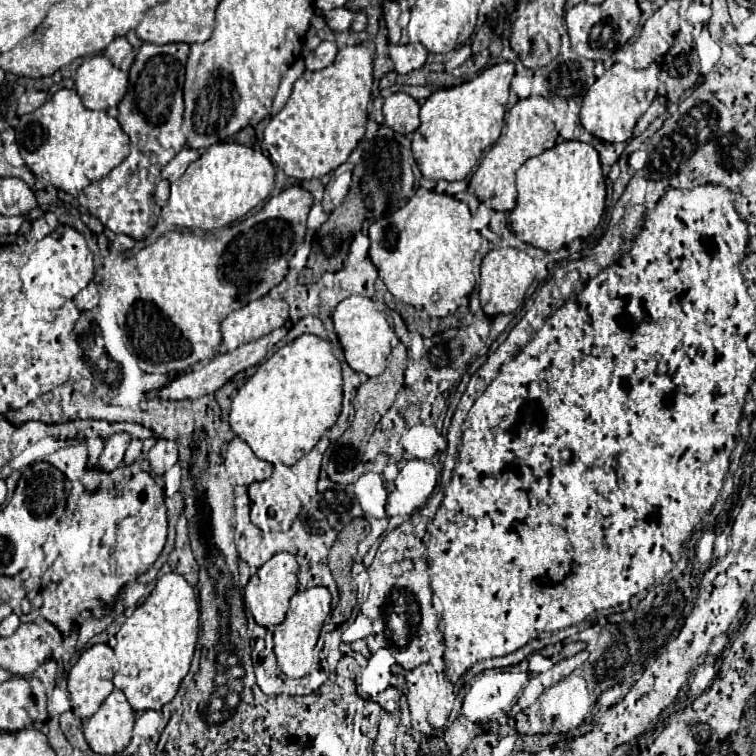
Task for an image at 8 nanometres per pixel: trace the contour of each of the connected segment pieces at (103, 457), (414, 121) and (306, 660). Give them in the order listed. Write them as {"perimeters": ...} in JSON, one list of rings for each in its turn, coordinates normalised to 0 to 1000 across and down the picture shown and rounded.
{"perimeters":[[[[151,574],[146,577],[140,585],[138,585],[138,595],[135,601],[130,603],[130,622],[138,622],[138,624],[146,624],[146,622],[153,622],[159,614],[161,614],[161,606],[164,606],[164,595],[169,590],[172,579],[167,574]]],[[[519,124],[508,132],[508,159],[511,159],[511,167],[516,167],[519,172],[529,175],[529,177],[545,177],[553,167],[556,167],[556,159],[553,159],[553,135],[548,130],[542,130],[540,124]]],[[[407,778],[397,780],[384,794],[384,807],[373,825],[362,833],[362,868],[368,873],[370,886],[384,897],[402,897],[418,884],[415,857],[421,849],[421,839],[426,825],[438,812],[438,786],[431,778]]]]}

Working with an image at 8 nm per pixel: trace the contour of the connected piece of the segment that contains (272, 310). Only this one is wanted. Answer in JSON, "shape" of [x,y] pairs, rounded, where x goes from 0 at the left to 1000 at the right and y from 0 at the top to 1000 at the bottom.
{"shape":[[[347,392],[307,415],[302,415],[291,429],[296,466],[307,466],[315,458],[333,452],[362,434],[376,431],[381,423],[381,402],[376,397],[360,397]]]}

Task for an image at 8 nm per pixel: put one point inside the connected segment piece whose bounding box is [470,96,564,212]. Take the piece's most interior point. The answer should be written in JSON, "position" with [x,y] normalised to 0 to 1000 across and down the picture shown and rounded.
{"position":[706,165]}

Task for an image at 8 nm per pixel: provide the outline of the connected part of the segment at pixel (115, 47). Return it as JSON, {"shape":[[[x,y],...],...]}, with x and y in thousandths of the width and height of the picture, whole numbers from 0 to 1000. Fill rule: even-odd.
{"shape":[[[151,50],[143,63],[138,66],[138,74],[146,79],[146,85],[161,95],[169,95],[172,85],[175,85],[175,63],[167,56],[167,50]]]}

